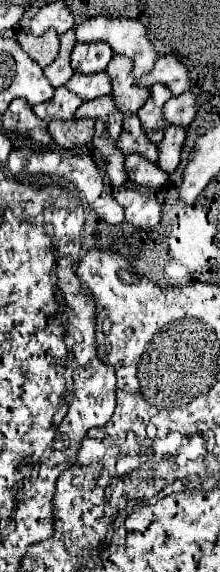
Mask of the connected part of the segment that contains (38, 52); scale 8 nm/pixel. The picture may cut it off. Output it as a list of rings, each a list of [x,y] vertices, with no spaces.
[[[49,28],[45,34],[41,34],[41,36],[33,36],[33,34],[19,34],[17,36],[17,40],[19,40],[19,44],[21,44],[21,48],[41,66],[41,68],[45,68],[45,66],[49,66],[53,60],[55,60],[55,56],[57,56],[57,50],[59,50],[59,34],[53,30],[53,28]]]

